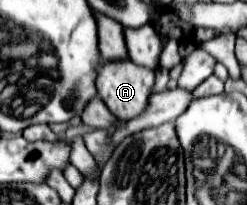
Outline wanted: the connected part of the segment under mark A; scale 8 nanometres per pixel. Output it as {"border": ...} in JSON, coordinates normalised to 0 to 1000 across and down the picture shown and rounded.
{"border":[[[526,293],[421,302],[389,380],[397,468],[478,585],[526,585],[583,546],[623,429],[623,351]]]}

